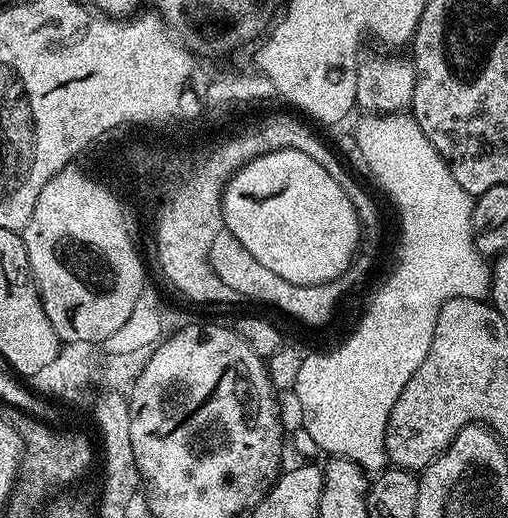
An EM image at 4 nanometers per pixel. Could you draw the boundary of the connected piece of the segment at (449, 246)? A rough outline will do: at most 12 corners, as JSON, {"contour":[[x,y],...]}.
{"contour":[[368,113],[400,260],[294,396],[325,456],[390,463],[390,409],[451,299],[483,300],[473,196],[411,114]]}

